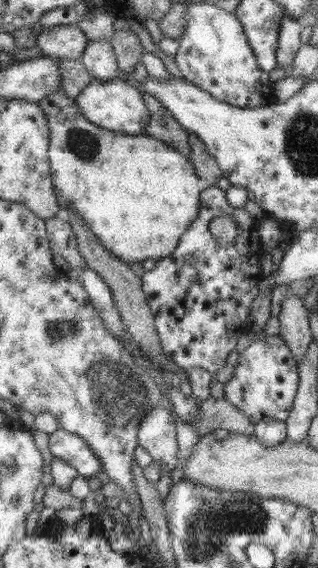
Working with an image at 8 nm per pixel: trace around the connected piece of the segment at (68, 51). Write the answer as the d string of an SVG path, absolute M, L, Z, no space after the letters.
M77 25L42 28L37 39L38 48L47 57L58 60L81 60L89 38Z

